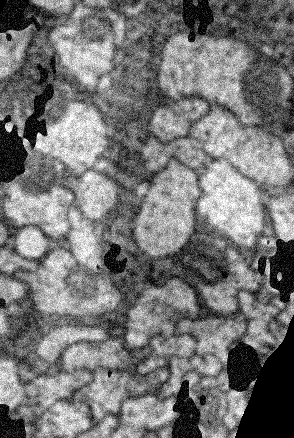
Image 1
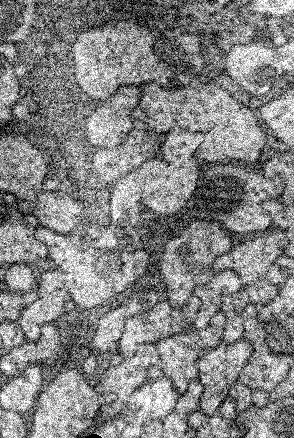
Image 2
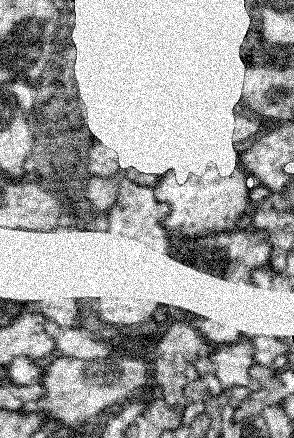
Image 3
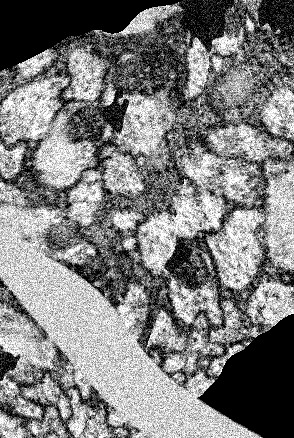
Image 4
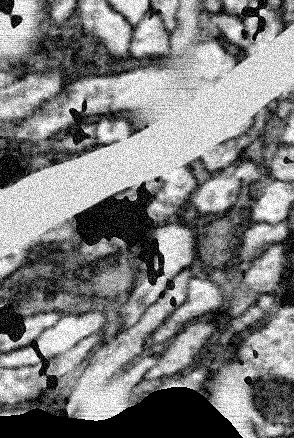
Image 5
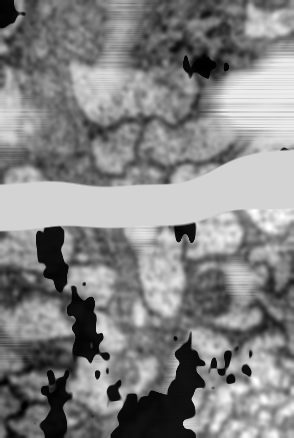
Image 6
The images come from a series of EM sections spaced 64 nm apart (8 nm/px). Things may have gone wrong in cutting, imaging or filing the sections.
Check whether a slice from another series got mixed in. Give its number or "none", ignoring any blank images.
5

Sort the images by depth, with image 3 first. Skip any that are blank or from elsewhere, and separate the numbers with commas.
3, 1, 2, 6, 4

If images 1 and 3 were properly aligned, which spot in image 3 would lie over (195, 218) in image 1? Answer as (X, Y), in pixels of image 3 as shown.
(169, 235)

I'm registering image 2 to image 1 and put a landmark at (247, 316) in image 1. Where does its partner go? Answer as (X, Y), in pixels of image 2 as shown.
(280, 224)

